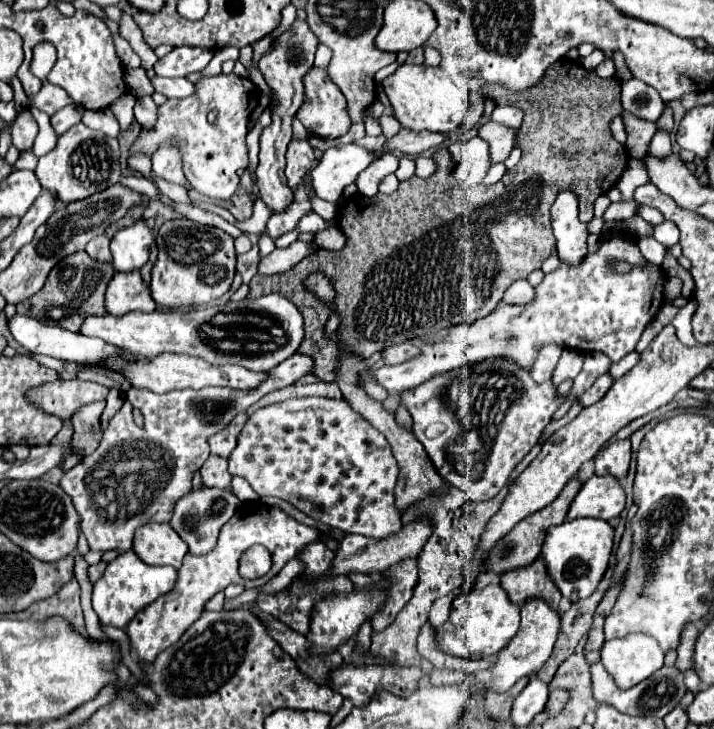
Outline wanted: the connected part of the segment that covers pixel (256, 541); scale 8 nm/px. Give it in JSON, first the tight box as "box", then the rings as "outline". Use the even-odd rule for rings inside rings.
{"box":[127,501,321,663],"outline":[[[257,501],[241,503],[239,509],[235,511],[233,519],[229,519],[229,523],[225,523],[225,527],[221,527],[221,533],[219,533],[219,539],[217,539],[217,545],[213,547],[213,551],[209,551],[207,555],[187,553],[183,559],[183,565],[179,569],[179,577],[177,577],[173,591],[161,595],[161,599],[155,599],[153,603],[149,603],[145,609],[141,609],[133,617],[133,621],[127,625],[131,649],[139,653],[141,661],[151,663],[157,657],[157,653],[161,653],[165,647],[177,643],[177,639],[183,635],[183,631],[189,629],[191,623],[195,623],[201,617],[205,603],[215,593],[223,591],[231,583],[237,583],[243,587],[265,585],[273,575],[277,575],[283,569],[283,565],[289,559],[297,557],[307,545],[315,543],[319,539],[319,535],[321,535],[321,531],[317,527],[299,523],[297,519],[287,515],[281,507],[265,505],[265,503],[257,503]],[[251,545],[263,545],[271,553],[271,559],[273,559],[271,571],[255,581],[241,579],[237,573],[239,557]]]}

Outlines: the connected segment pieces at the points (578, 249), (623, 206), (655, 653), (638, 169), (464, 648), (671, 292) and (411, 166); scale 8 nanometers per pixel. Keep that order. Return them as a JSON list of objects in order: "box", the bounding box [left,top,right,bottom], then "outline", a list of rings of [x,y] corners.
[{"box":[551,189,587,265],"outline":[[[565,189],[551,205],[551,225],[557,237],[559,257],[573,265],[587,255],[587,227],[579,221],[579,195],[573,189]]]},{"box":[603,201,639,222],"outline":[[[623,201],[611,203],[611,205],[607,207],[603,219],[605,221],[621,222],[629,219],[629,217],[633,217],[635,211],[637,211],[637,207],[639,207],[639,205],[637,205],[635,201],[631,201],[631,203],[623,203]]]},{"box":[601,635,663,689],"outline":[[[627,635],[625,639],[605,641],[601,663],[615,679],[619,689],[629,689],[663,667],[663,651],[647,635]]]},{"box":[617,158,650,201],"outline":[[[629,158],[626,167],[617,181],[617,189],[621,191],[623,201],[631,201],[633,199],[633,191],[645,183],[649,183],[650,178],[647,173],[644,161],[638,158]]]},{"box":[435,585,519,659],"outline":[[[487,585],[485,589],[471,589],[469,593],[459,593],[449,611],[449,619],[435,627],[435,645],[439,651],[465,657],[465,659],[483,659],[493,657],[499,647],[509,643],[519,627],[519,607],[513,605],[501,585]]]},{"box":[665,277,681,303],"outline":[[[669,277],[665,283],[665,303],[673,303],[681,295],[681,279]]]},{"box":[394,155,415,181],"outline":[[[403,155],[399,159],[399,166],[394,174],[399,181],[405,181],[405,179],[409,179],[409,177],[413,175],[413,171],[415,171],[415,163],[413,163],[413,159],[409,159],[409,157]]]}]

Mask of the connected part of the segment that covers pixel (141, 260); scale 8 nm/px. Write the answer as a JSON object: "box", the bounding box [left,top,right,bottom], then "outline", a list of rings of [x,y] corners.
{"box":[111,219,153,271],"outline":[[[143,219],[135,225],[121,229],[111,239],[111,255],[115,271],[135,271],[141,269],[149,259],[149,245],[153,233],[145,227]]]}

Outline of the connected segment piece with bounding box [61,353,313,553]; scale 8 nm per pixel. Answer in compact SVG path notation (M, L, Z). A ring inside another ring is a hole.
M297 353L289 357L285 363L279 363L279 367L269 373L269 379L261 383L261 387L253 391L237 391L239 397L235 397L235 389L227 389L227 387L205 387L199 391L181 389L181 391L169 391L163 395L157 395L147 389L131 387L127 391L129 403L125 401L125 407L109 421L99 447L91 455L83 457L61 479L61 487L73 499L73 505L77 513L81 515L81 531L87 537L89 549L101 551L101 553L103 551L125 553L131 549L131 539L137 527L157 521L157 519L169 521L169 515L173 515L173 503L181 499L181 495L187 495L191 491L193 473L201 469L201 465L209 457L207 437L221 431L221 427L229 425L237 413L243 413L249 405L259 401L269 391L283 389L291 383L297 383L301 377L305 377L311 371L311 367L313 367L313 359L303 353ZM131 407L141 409L141 413L145 415L145 427L137 427L133 423L131 413L129 415L125 413L125 409L131 409Z

